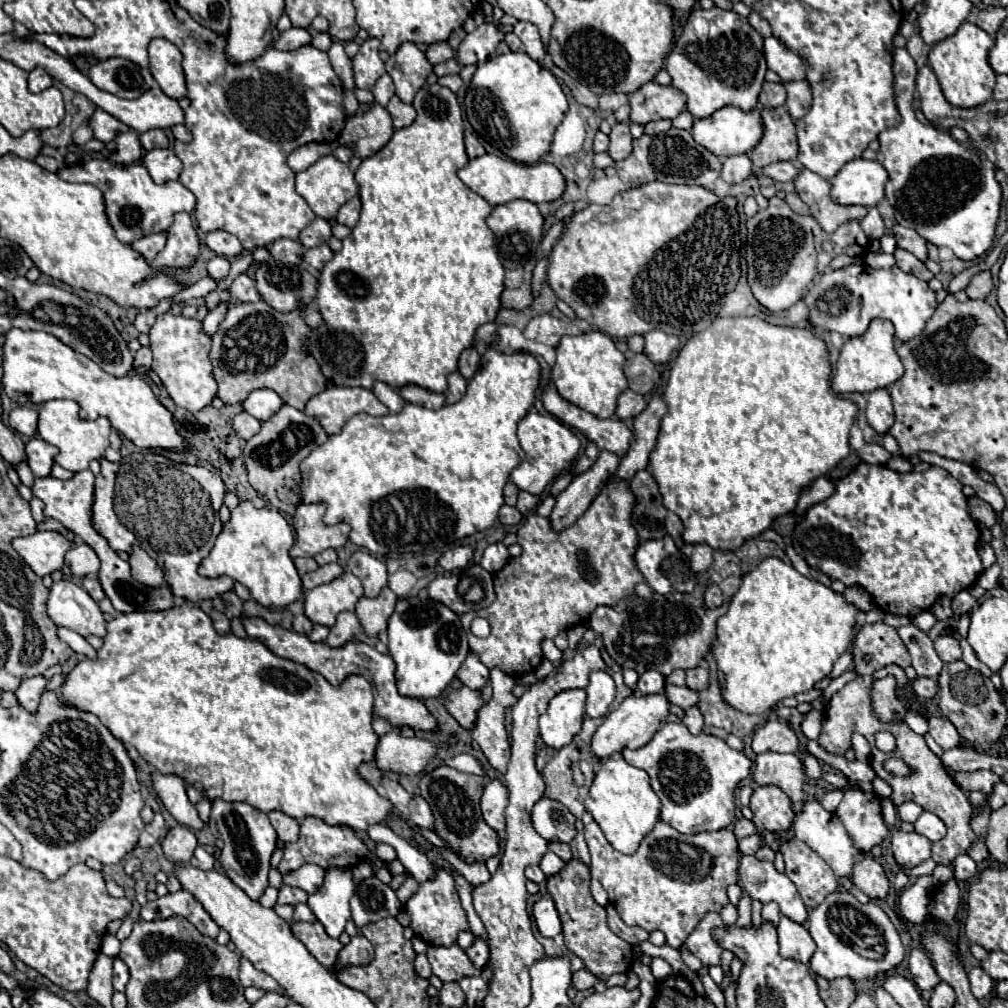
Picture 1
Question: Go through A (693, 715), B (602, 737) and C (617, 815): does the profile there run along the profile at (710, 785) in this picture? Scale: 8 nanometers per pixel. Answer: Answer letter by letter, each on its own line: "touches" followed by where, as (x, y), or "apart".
A: touches (691, 732)
B: touches (643, 744)
C: touches (649, 783)

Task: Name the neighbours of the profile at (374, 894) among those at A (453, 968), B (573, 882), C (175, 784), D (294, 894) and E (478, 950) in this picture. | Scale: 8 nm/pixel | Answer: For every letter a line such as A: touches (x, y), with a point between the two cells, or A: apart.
A: apart
B: apart
C: apart
D: apart
E: apart

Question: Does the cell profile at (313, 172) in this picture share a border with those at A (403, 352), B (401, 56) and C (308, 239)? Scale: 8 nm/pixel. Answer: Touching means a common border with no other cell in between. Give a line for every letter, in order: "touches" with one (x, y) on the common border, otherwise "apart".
A: touches (356, 183)
B: apart
C: touches (323, 218)

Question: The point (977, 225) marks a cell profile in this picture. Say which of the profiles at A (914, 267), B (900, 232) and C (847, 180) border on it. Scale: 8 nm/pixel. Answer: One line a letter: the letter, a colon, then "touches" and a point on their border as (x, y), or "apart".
A: apart
B: touches (912, 230)
C: touches (888, 176)

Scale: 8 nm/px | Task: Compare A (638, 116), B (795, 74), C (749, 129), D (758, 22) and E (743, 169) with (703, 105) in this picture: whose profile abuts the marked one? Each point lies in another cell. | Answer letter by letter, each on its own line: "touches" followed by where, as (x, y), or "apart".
A: touches (682, 92)
B: touches (764, 55)
C: touches (725, 106)
D: touches (754, 28)
E: apart

